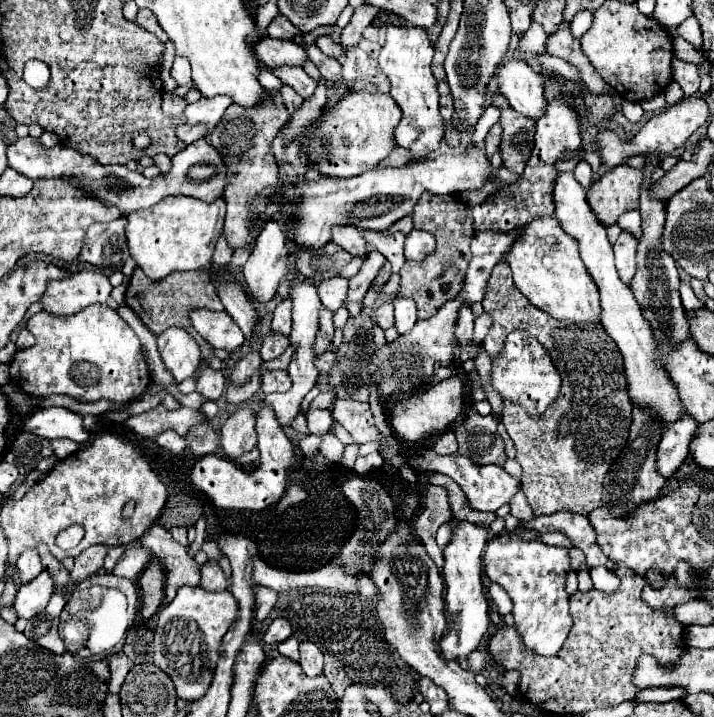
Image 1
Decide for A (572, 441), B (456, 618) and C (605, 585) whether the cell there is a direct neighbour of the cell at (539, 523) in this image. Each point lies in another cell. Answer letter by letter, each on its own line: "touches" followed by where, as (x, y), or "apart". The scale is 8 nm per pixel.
A: touches (562, 510)
B: apart
C: touches (599, 565)

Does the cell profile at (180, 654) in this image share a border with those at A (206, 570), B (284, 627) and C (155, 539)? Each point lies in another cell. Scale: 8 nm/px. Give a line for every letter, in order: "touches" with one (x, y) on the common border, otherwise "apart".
A: touches (212, 590)
B: apart
C: touches (177, 591)

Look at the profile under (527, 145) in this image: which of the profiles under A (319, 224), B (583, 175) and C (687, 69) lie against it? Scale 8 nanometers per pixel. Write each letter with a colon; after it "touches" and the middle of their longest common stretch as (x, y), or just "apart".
A: touches (498, 111)
B: apart
C: apart

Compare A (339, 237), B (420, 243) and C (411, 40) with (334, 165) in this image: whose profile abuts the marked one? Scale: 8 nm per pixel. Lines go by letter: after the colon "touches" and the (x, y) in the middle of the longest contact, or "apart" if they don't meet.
A: apart
B: apart
C: touches (399, 119)

